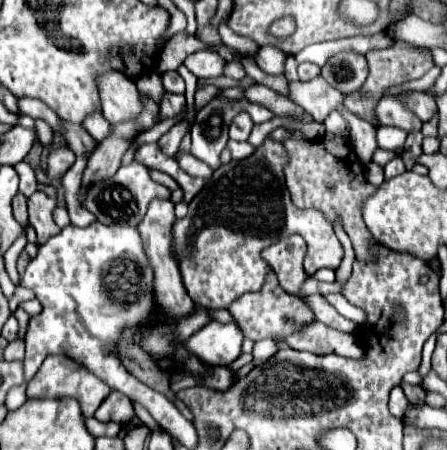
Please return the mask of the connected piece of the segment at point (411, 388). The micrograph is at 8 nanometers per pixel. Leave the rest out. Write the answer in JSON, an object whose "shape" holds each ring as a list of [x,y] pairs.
{"shape":[[[403,385],[403,391],[411,403],[419,403],[425,399],[425,391],[421,385]]]}

